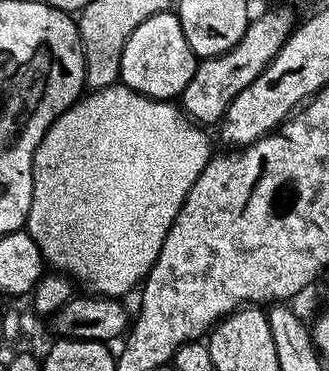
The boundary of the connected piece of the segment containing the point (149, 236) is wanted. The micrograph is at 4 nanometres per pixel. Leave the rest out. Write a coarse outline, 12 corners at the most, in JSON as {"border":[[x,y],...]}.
{"border":[[84,94],[35,150],[44,264],[124,297],[213,154],[166,99]]}

